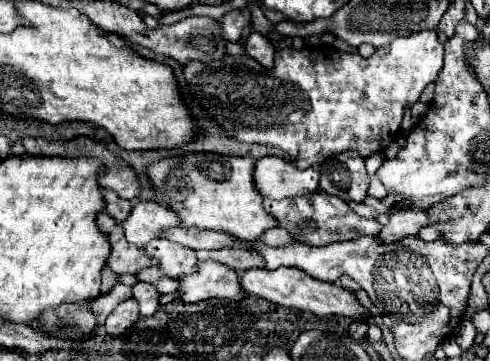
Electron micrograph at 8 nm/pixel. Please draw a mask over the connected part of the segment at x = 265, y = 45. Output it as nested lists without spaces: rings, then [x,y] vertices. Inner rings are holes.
[[[252,31],[244,43],[246,47],[246,53],[256,59],[262,67],[266,69],[272,69],[274,67],[274,45],[260,33]]]

